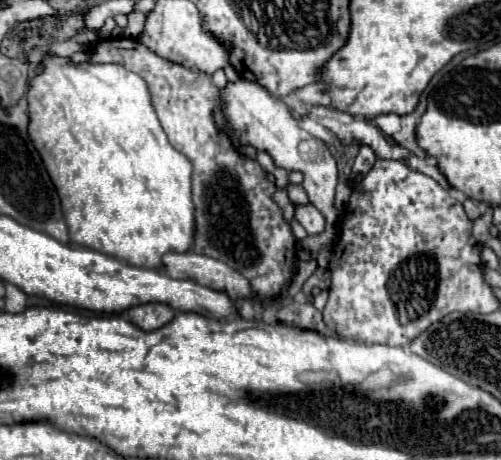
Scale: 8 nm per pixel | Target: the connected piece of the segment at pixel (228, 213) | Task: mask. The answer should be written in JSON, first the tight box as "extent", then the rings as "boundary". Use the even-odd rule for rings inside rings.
{"extent":[88,38,296,300],"boundary":[[[108,38],[98,40],[92,46],[92,52],[88,50],[88,62],[94,64],[122,64],[130,72],[136,72],[142,76],[148,84],[152,106],[158,114],[158,120],[168,134],[170,144],[186,154],[186,158],[192,162],[192,194],[194,194],[194,206],[196,206],[196,244],[194,250],[202,250],[204,256],[216,258],[220,262],[226,262],[230,268],[238,270],[244,278],[250,280],[254,292],[258,298],[268,300],[280,292],[280,288],[290,280],[292,268],[294,268],[294,256],[296,256],[296,238],[282,218],[282,210],[272,202],[272,194],[276,192],[276,184],[268,182],[264,176],[262,166],[256,160],[244,158],[230,142],[228,134],[220,130],[214,122],[214,106],[218,102],[218,90],[210,82],[210,78],[204,72],[188,70],[180,64],[174,64],[170,60],[164,60],[150,52],[146,46],[142,46],[138,40],[130,38]]]}

